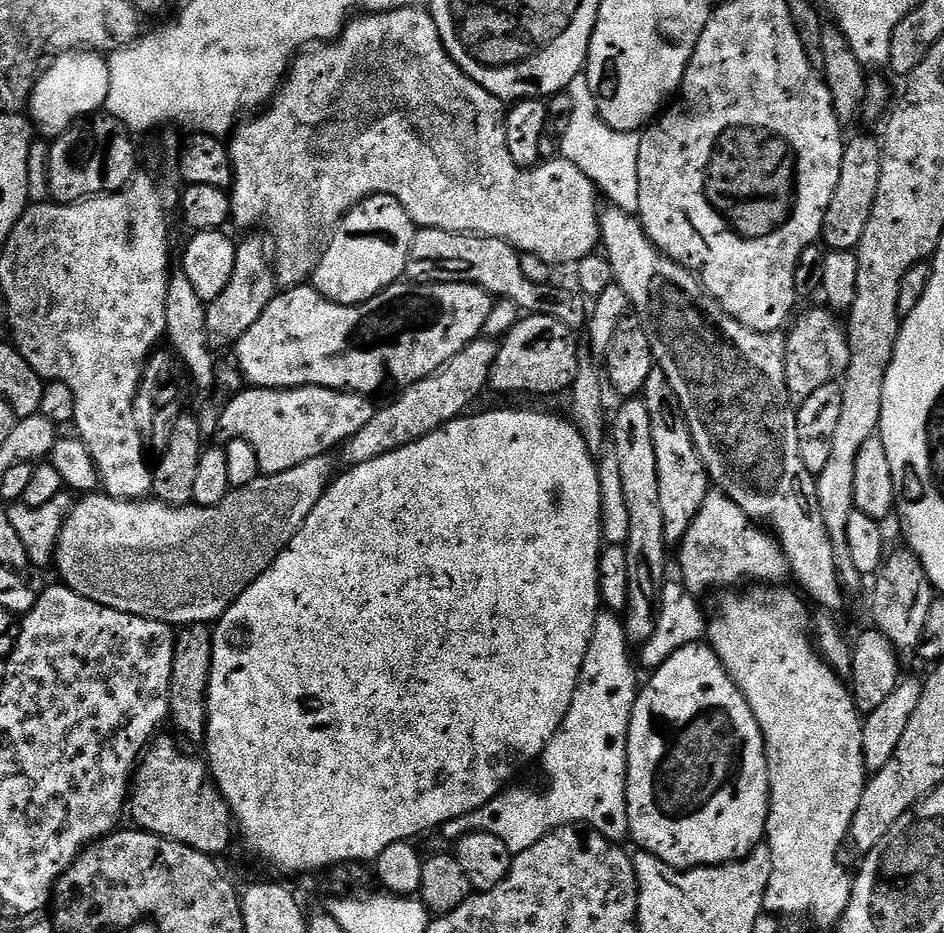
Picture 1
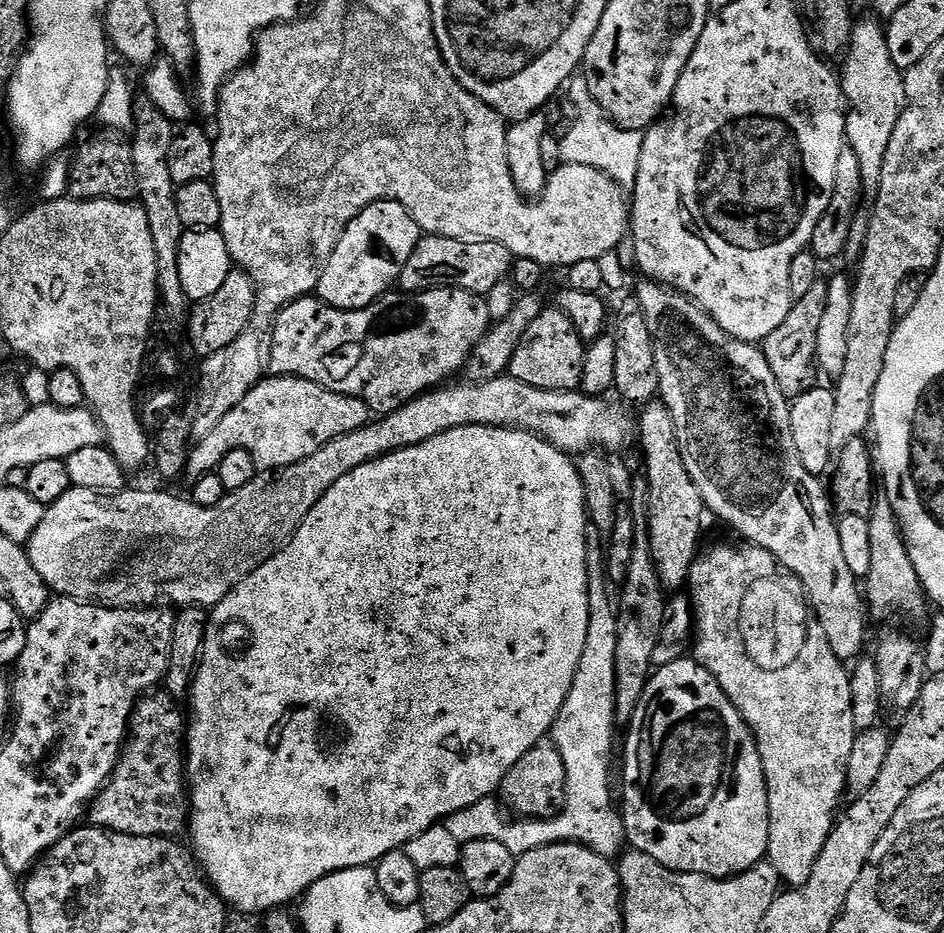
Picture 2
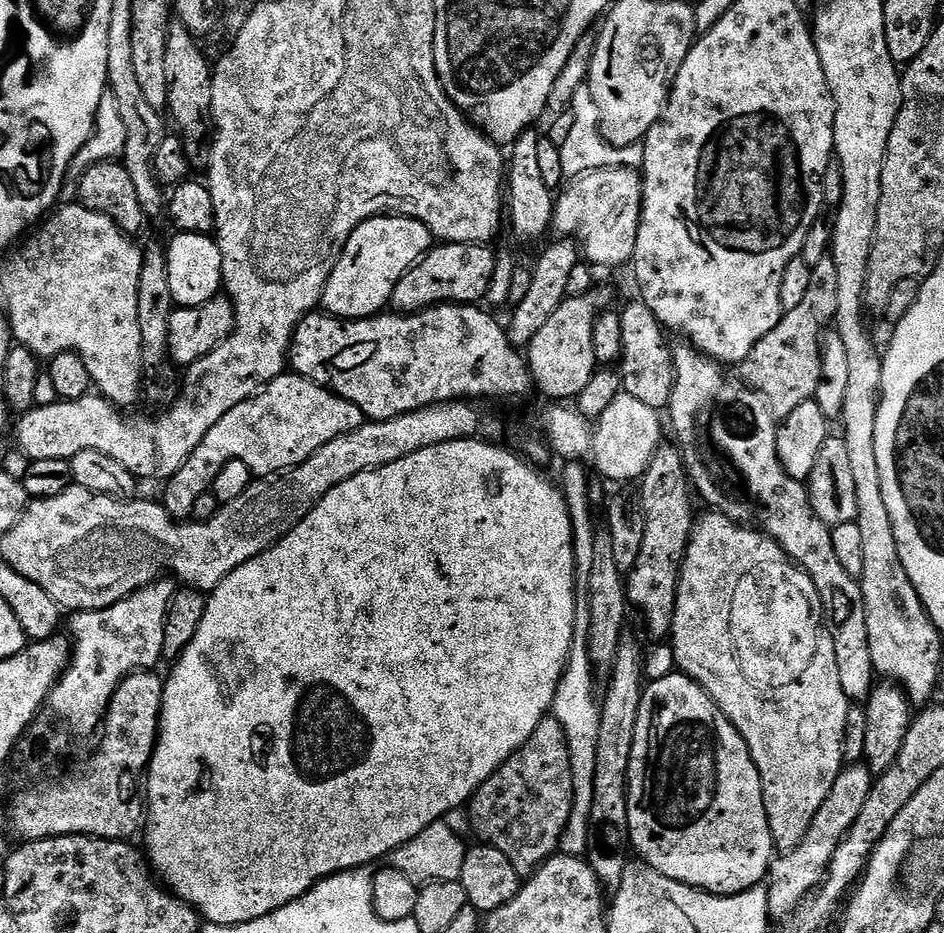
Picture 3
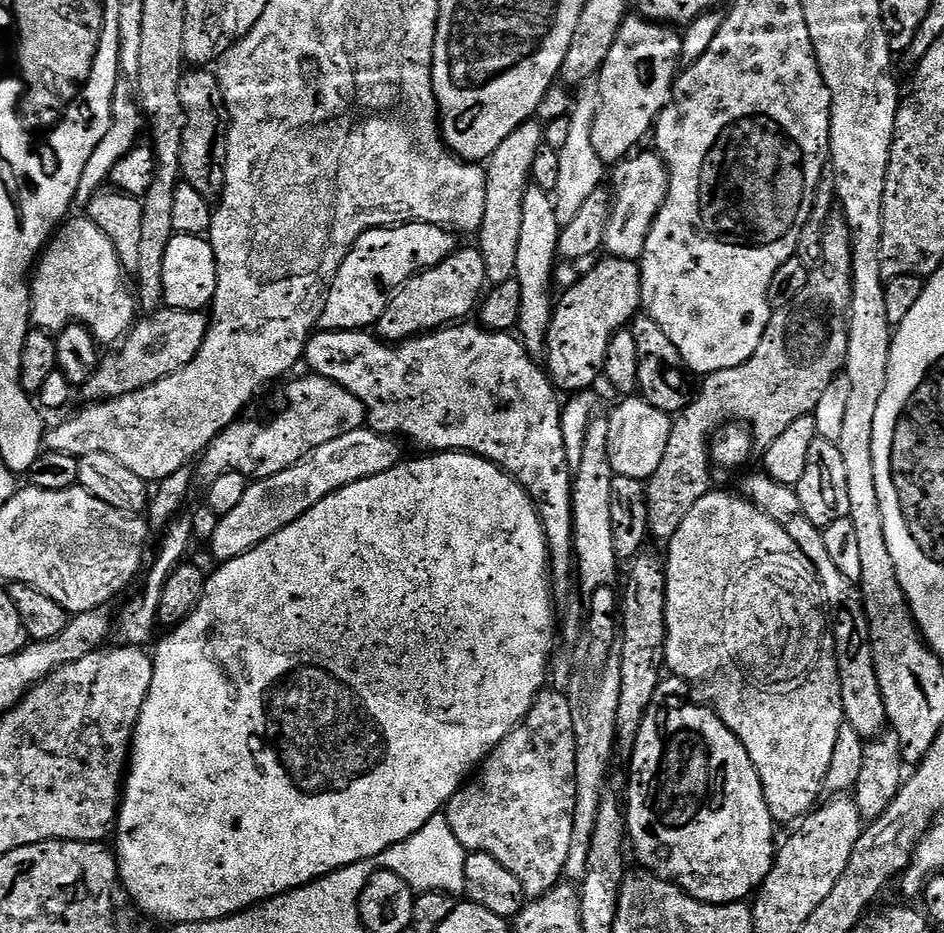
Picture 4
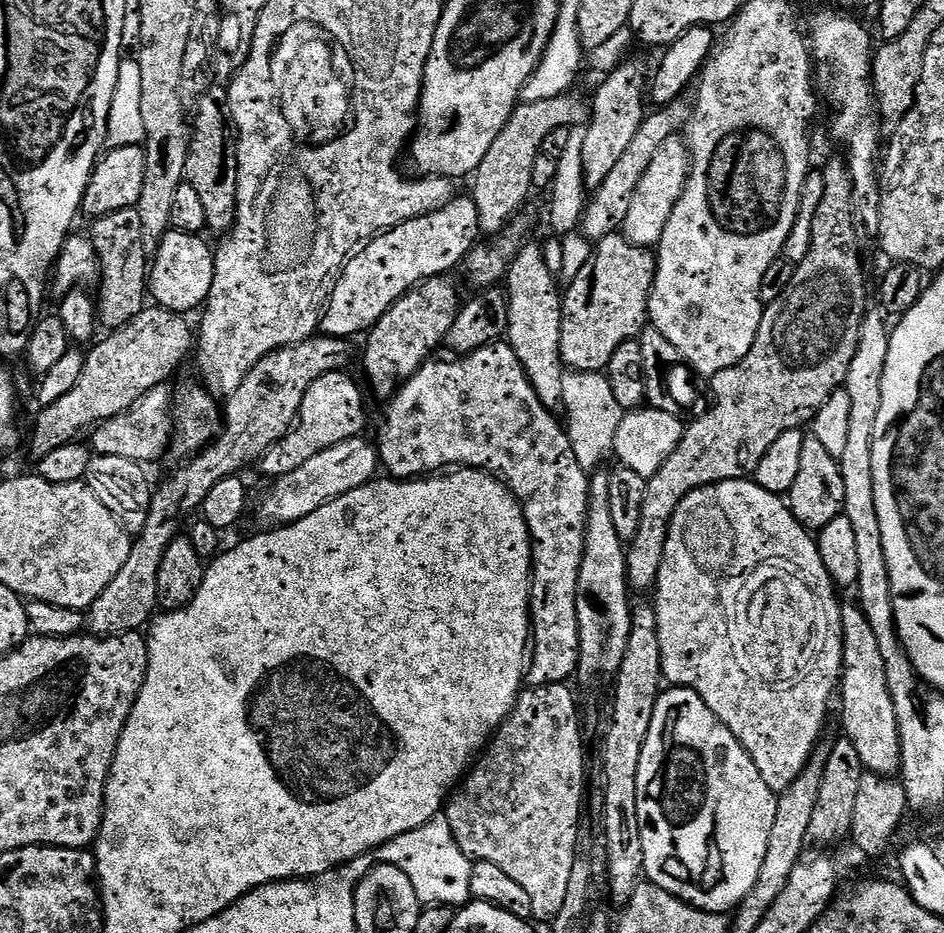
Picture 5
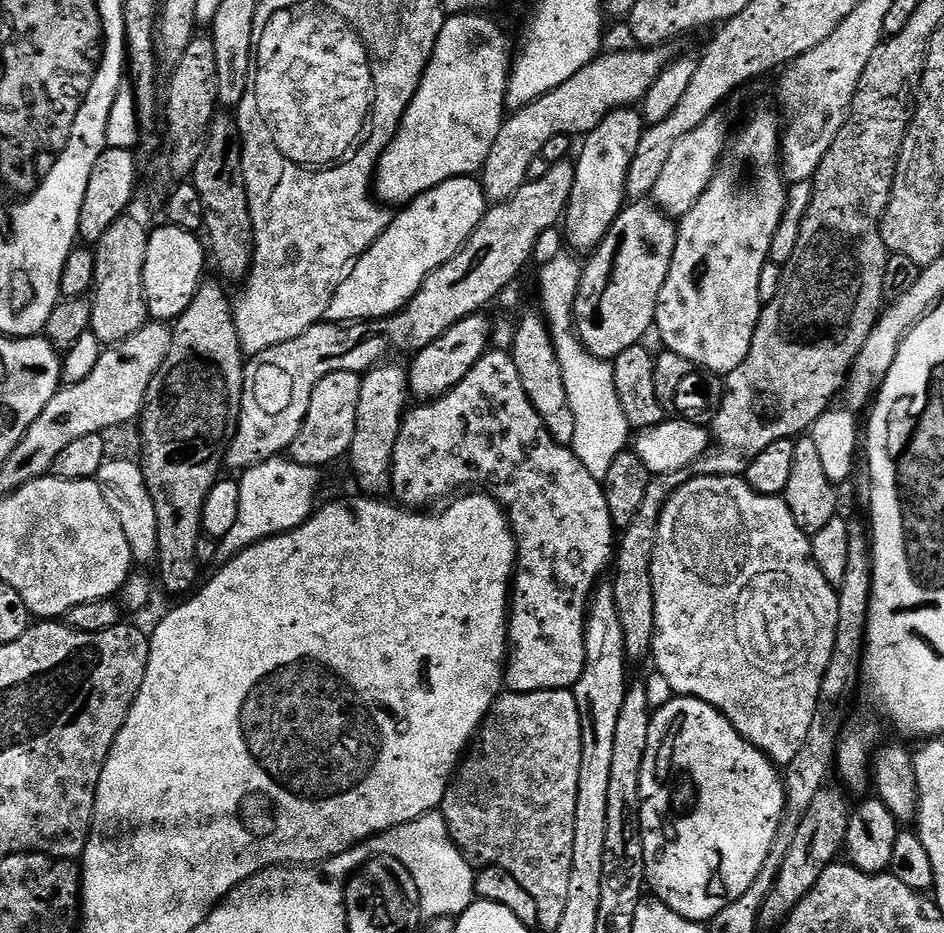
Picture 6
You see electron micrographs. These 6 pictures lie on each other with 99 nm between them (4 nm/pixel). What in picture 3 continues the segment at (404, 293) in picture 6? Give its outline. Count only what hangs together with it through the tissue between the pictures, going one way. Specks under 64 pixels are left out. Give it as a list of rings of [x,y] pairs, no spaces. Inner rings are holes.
[[[385,214],[362,222],[362,226],[350,234],[326,282],[323,311],[341,320],[365,320],[368,316],[381,315],[391,305],[394,286],[398,286],[402,274],[415,266],[433,246],[432,232],[409,216]]]

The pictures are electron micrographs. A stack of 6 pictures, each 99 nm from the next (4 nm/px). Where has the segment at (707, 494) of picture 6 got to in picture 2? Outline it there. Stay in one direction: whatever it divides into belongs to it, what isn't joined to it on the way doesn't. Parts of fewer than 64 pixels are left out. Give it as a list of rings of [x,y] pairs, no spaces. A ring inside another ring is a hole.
[[[720,544],[717,548],[712,548],[708,553],[706,552],[697,555],[696,561],[692,563],[692,569],[688,575],[686,585],[687,591],[690,593],[690,603],[694,617],[694,648],[696,644],[694,659],[697,664],[702,665],[706,669],[709,677],[714,681],[715,687],[717,684],[728,695],[729,702],[740,711],[741,718],[748,723],[749,729],[747,728],[747,731],[750,733],[756,748],[760,751],[764,781],[768,787],[768,855],[766,860],[767,863],[775,868],[776,873],[780,875],[781,881],[787,882],[792,886],[799,886],[805,884],[808,880],[808,875],[812,873],[814,862],[834,827],[834,817],[841,807],[840,794],[844,794],[846,790],[848,755],[858,735],[856,719],[852,713],[852,681],[846,678],[846,672],[844,676],[843,668],[845,667],[838,663],[836,657],[831,654],[820,656],[819,650],[812,648],[808,652],[808,660],[800,660],[804,656],[804,651],[808,648],[810,608],[806,603],[805,597],[795,587],[792,589],[784,581],[786,579],[785,573],[781,571],[770,553],[763,552],[762,549],[755,546],[744,546],[744,549],[740,549],[731,548],[728,544]]]

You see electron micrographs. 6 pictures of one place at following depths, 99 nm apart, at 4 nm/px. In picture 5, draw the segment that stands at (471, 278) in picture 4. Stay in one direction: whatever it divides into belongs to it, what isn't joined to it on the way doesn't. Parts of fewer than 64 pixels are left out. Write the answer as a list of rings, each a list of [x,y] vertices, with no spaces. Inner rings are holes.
[[[445,274],[423,280],[421,284],[410,289],[405,296],[398,298],[398,302],[394,302],[394,306],[390,306],[390,310],[386,310],[386,314],[382,314],[382,318],[378,318],[376,325],[368,329],[366,333],[368,345],[364,348],[364,372],[368,375],[369,385],[367,384],[367,387],[370,392],[370,387],[372,387],[374,395],[390,398],[405,380],[411,378],[429,360],[435,353],[432,351],[445,343],[447,334],[450,332],[454,320],[458,318],[462,305],[460,288],[451,280],[452,278],[451,275]]]

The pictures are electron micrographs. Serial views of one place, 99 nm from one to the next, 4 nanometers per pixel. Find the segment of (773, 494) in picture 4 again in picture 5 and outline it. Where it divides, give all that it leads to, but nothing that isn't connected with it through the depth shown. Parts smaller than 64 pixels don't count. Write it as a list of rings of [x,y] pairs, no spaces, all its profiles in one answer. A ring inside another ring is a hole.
[[[845,603],[840,610],[842,618],[842,634],[844,635],[844,649],[842,658],[844,667],[840,674],[838,685],[838,704],[840,700],[840,712],[844,717],[840,724],[844,727],[843,735],[858,749],[858,758],[862,758],[862,766],[879,776],[895,777],[900,770],[902,758],[902,746],[900,745],[900,731],[898,730],[898,718],[894,714],[894,698],[890,694],[890,686],[886,678],[886,662],[882,662],[882,650],[878,650],[878,638],[871,628],[870,622],[866,622],[866,614],[860,608],[859,603]]]

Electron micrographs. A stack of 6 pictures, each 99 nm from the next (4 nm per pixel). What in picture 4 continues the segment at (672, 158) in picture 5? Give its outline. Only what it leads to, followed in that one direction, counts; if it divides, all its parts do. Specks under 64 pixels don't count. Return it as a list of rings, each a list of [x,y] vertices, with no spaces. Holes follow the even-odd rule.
[[[644,150],[640,154],[641,156],[629,155],[614,168],[616,188],[614,187],[612,217],[606,230],[604,248],[608,256],[617,256],[623,260],[639,261],[643,256],[646,238],[668,193],[668,165],[664,163],[663,156],[652,150]]]

